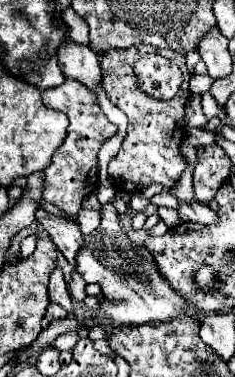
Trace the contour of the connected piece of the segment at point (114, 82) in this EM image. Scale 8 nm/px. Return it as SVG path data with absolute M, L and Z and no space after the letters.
M150 45L131 46L128 49L110 49L102 55L102 61L100 61L100 67L104 73L104 77L102 77L104 91L106 91L108 99L118 109L122 109L128 117L128 131L126 131L124 143L122 143L118 155L108 165L108 173L110 173L112 183L116 185L118 191L124 191L124 193L142 191L152 183L162 183L162 187L170 189L178 181L180 173L186 169L186 161L180 153L180 143L182 143L184 131L186 131L184 105L190 97L189 80L191 74L186 69L186 59L184 59L184 55L174 53L170 49L162 51L164 57L178 63L178 67L184 73L184 83L174 99L158 101L136 87L136 77L134 77L132 65L144 53L158 53L158 49L154 49Z

